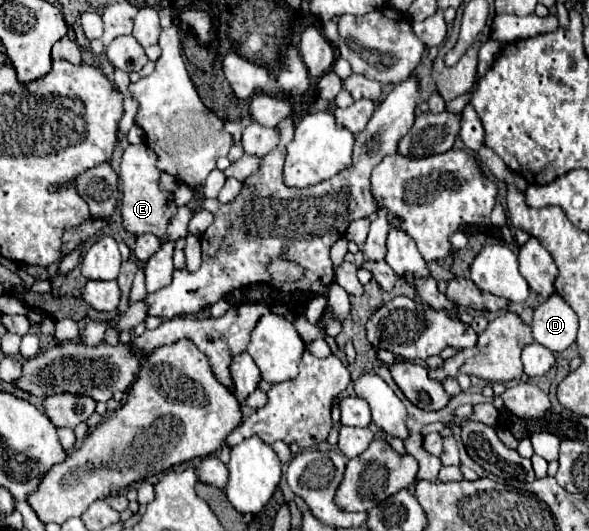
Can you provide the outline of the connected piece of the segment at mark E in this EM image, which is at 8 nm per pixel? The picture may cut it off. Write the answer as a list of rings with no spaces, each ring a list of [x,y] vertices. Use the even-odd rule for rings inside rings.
[[[140,143],[130,145],[120,163],[120,179],[122,179],[122,221],[124,229],[132,235],[152,233],[160,239],[166,239],[166,229],[176,215],[178,207],[174,203],[174,193],[160,189],[160,169],[156,167],[156,153]],[[166,199],[166,203],[164,203]]]

